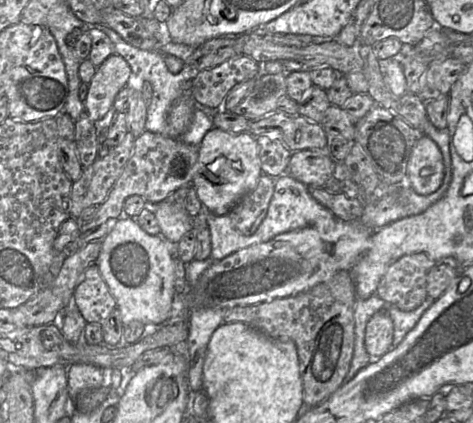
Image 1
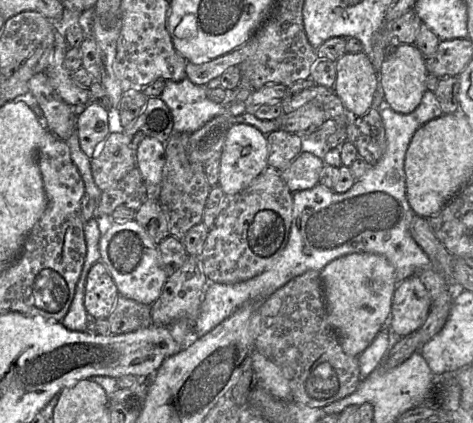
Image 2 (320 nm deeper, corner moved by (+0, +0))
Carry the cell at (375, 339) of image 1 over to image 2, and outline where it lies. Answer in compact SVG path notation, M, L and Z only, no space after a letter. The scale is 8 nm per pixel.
M414 274L400 283L394 291L388 328L398 337L404 337L419 328L426 321L432 308L428 290Z

